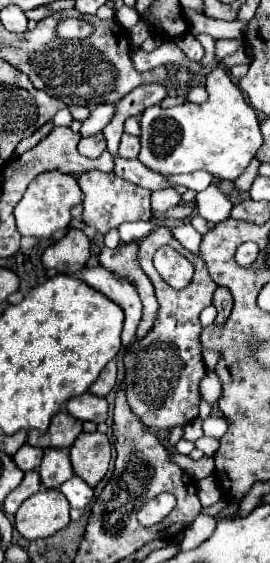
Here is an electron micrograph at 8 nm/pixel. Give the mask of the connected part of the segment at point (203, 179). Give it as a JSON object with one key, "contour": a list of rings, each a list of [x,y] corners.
{"contour":[[[198,171],[198,173],[190,173],[190,175],[174,175],[174,177],[168,177],[172,183],[180,183],[188,189],[194,189],[194,191],[204,191],[210,183],[212,183],[212,175],[206,173],[206,171]]]}

